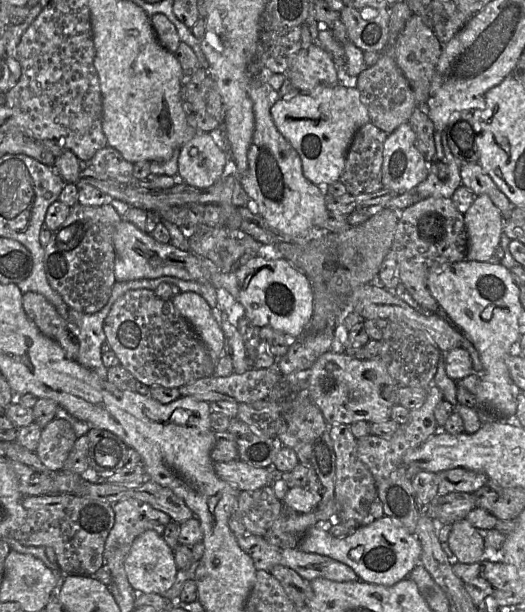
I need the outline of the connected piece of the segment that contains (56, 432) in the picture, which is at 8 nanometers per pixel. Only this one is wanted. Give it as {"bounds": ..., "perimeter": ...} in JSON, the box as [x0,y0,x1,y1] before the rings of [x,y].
{"bounds":[34,418,76,472],"perimeter":[[[55,418],[42,429],[34,452],[48,472],[57,472],[63,469],[76,440],[76,434],[70,423]]]}

